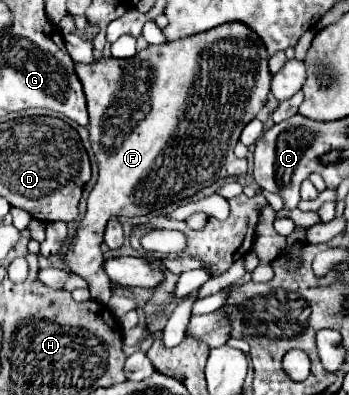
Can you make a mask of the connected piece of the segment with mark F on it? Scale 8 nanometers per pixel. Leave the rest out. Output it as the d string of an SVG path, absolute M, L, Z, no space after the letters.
M226 23L206 33L164 45L150 45L130 59L102 57L94 63L74 63L74 71L84 87L90 115L90 145L98 161L98 181L92 187L86 213L78 223L76 235L64 253L68 273L80 275L90 283L90 295L98 303L108 303L112 289L102 267L100 245L110 217L140 217L170 203L184 201L218 179L244 175L246 159L234 155L242 129L266 105L270 93L268 55L258 35L242 23Z

